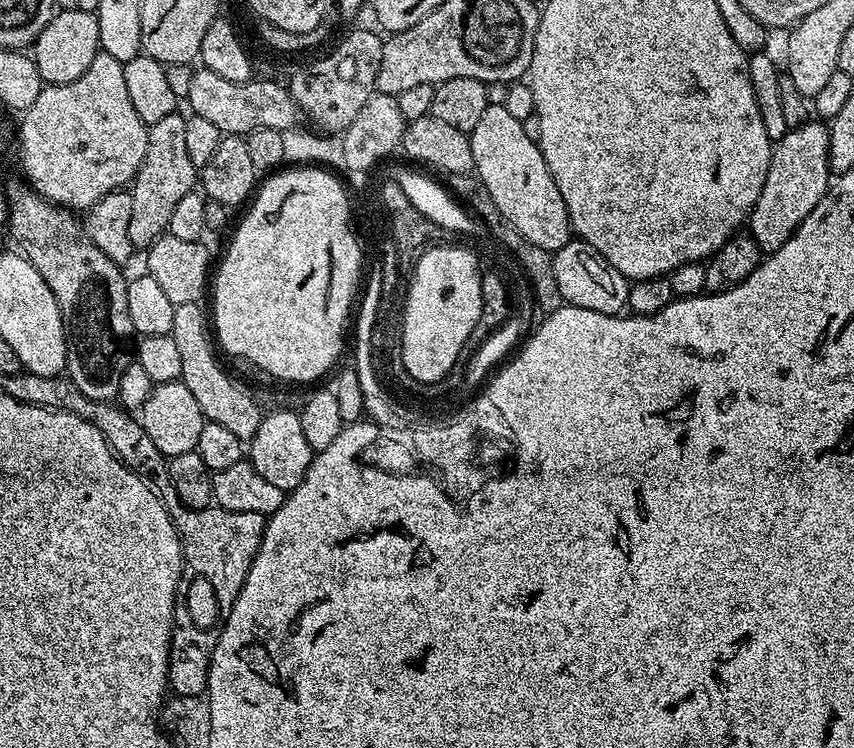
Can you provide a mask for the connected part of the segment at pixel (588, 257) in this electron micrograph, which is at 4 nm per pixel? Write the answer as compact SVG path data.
M573 238L566 246L552 253L554 262L554 279L558 281L558 290L562 294L565 305L581 308L582 310L594 310L598 314L614 316L623 313L628 306L628 290L630 281L623 276L594 246L590 246L585 240Z

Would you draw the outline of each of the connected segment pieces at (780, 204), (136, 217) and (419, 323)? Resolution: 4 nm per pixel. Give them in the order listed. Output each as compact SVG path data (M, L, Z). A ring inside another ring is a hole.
M809 120L802 127L791 128L773 145L765 185L746 221L752 240L761 253L771 254L782 248L814 210L830 188L829 132L825 123Z
M179 111L166 114L166 118L154 122L148 129L146 158L142 158L142 166L130 185L130 242L133 249L147 249L159 236L165 235L170 214L174 214L180 199L197 187L198 169L190 162L190 153L186 151L186 119L180 115Z
M439 246L421 255L410 272L410 283L402 300L403 328L401 330L402 362L411 377L419 382L438 383L461 363L462 346L470 338L470 330L482 314L482 286L480 285L480 262L477 253L468 248Z

